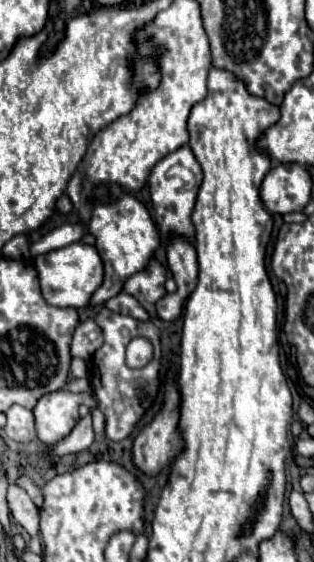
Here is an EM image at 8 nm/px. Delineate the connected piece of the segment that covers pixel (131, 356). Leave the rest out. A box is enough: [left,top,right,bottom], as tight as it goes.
[126,342,154,368]

